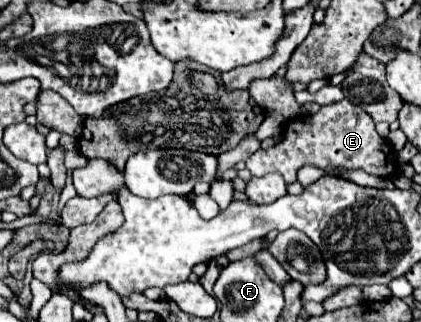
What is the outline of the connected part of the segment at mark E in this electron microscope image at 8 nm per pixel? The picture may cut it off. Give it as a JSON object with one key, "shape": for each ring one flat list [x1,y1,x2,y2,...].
{"shape":[[346,98,336,104,322,106,320,112,310,118,288,120,278,144,274,144,268,150,260,148,246,160,246,168,254,176,266,176,278,172,282,174,286,184,296,182,296,172,306,164,314,164,316,168,322,168,330,176,338,176,342,170,364,170,372,176,390,178,396,172,394,152,388,140,384,142,384,138,376,132,374,120,368,116,368,112,364,112,360,106,352,104]]}

